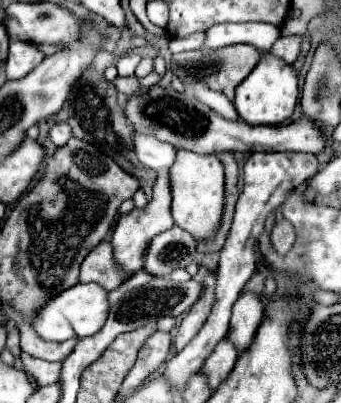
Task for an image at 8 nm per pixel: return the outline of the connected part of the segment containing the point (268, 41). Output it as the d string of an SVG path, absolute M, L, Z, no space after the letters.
M223 23L213 25L207 31L207 43L203 49L219 49L225 45L249 43L261 51L269 51L277 41L279 29L265 23Z

